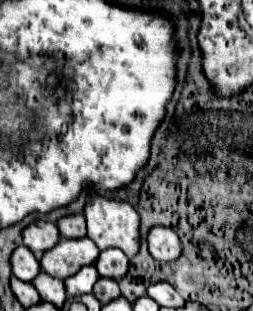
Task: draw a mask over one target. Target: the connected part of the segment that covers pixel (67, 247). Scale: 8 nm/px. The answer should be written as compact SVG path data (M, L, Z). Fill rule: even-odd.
M87 236L61 238L51 250L45 250L39 264L43 272L47 272L49 276L65 280L67 276L77 272L77 268L85 264L93 264L97 256L99 256L99 248L95 248L95 244Z

